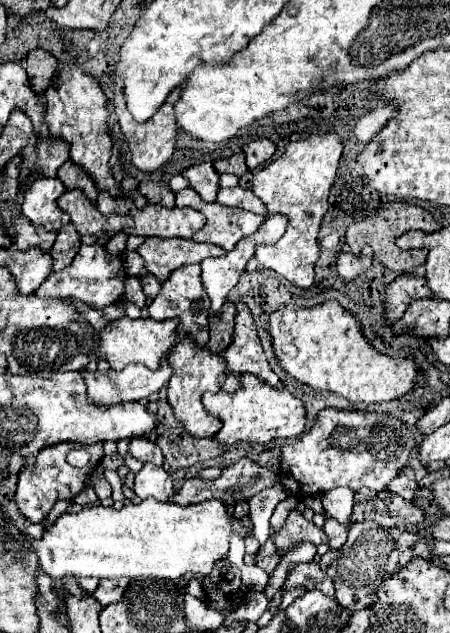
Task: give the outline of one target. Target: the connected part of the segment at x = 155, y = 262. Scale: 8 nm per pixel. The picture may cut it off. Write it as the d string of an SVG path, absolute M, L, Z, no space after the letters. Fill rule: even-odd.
M146 238L138 248L138 254L144 260L144 268L160 284L184 264L200 264L210 256L224 256L226 252L216 244L198 244L194 240L160 240Z

